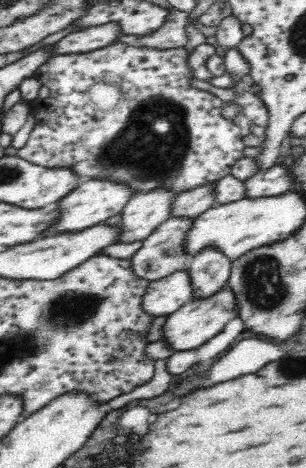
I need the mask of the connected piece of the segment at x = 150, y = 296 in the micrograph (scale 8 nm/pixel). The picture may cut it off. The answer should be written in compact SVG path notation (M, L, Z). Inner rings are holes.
M189 267L153 280L145 296L145 309L157 316L176 312L195 296Z

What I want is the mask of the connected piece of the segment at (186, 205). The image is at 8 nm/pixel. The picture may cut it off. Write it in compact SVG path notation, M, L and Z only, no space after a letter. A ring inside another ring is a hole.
M219 179L196 184L190 190L180 191L171 214L176 216L196 216L212 208L216 202Z

